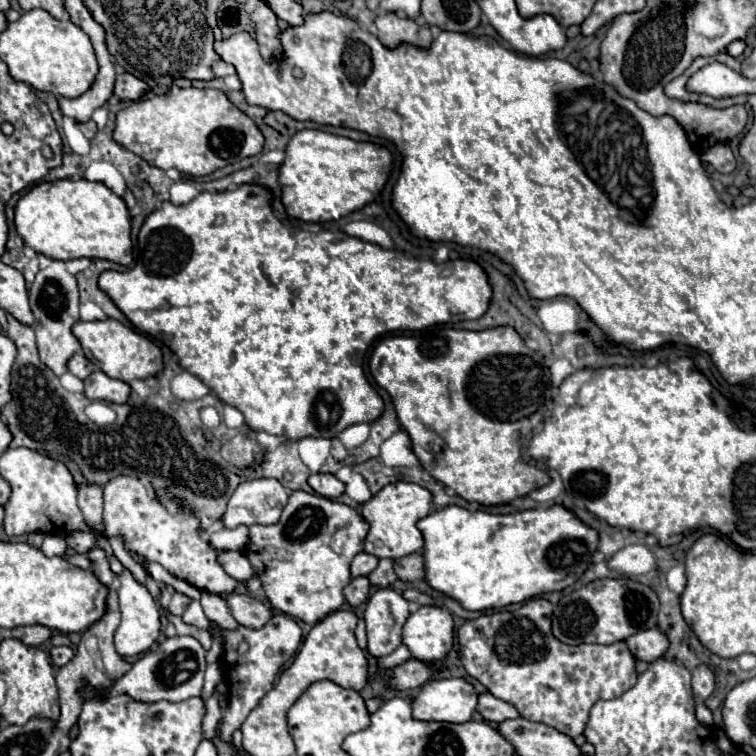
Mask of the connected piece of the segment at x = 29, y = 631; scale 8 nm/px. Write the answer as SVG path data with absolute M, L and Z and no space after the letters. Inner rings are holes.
M19 626L11 630L11 636L23 640L27 646L39 646L51 638L51 630L47 626Z

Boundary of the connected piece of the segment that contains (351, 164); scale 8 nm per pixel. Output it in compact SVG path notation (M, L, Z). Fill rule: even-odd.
M321 130L297 132L285 148L285 162L279 170L283 206L289 216L303 222L339 220L379 196L393 170L389 148L373 142L355 142Z

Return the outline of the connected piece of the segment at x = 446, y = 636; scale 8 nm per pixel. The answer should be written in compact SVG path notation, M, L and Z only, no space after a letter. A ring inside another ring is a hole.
M421 606L403 626L403 644L421 662L445 658L453 646L451 612L441 606Z

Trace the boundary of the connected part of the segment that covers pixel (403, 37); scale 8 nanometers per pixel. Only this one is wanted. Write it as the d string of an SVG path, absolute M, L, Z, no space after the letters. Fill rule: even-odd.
M387 12L383 16L377 16L375 26L377 26L377 38L387 48L395 48L403 42L427 48L433 40L431 32L429 32L429 26L419 26L411 18L399 16L395 12Z

